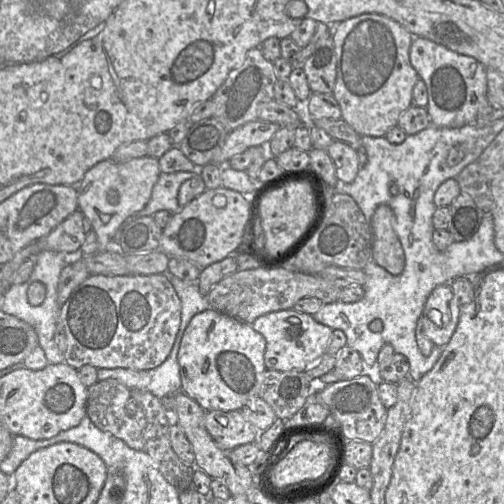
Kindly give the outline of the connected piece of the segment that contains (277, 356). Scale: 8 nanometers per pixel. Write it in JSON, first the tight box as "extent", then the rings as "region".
{"extent":[251,309,333,372],"region":[[[294,309],[270,312],[258,317],[251,326],[266,340],[264,363],[267,370],[304,372],[326,352],[333,329],[318,323],[312,315]]]}

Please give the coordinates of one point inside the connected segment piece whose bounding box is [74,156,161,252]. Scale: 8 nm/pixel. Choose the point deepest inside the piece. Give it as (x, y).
(110, 191)

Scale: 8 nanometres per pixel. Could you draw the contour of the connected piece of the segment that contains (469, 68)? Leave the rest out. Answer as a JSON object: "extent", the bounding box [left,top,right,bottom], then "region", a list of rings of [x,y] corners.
{"extent":[410,37,486,128],"region":[[[413,37],[410,62],[427,87],[430,125],[459,128],[473,124],[478,111],[486,107],[486,67],[474,57],[462,55],[423,37]]]}

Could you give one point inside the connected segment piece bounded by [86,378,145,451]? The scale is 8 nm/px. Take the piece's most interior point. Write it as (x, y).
(105, 406)

